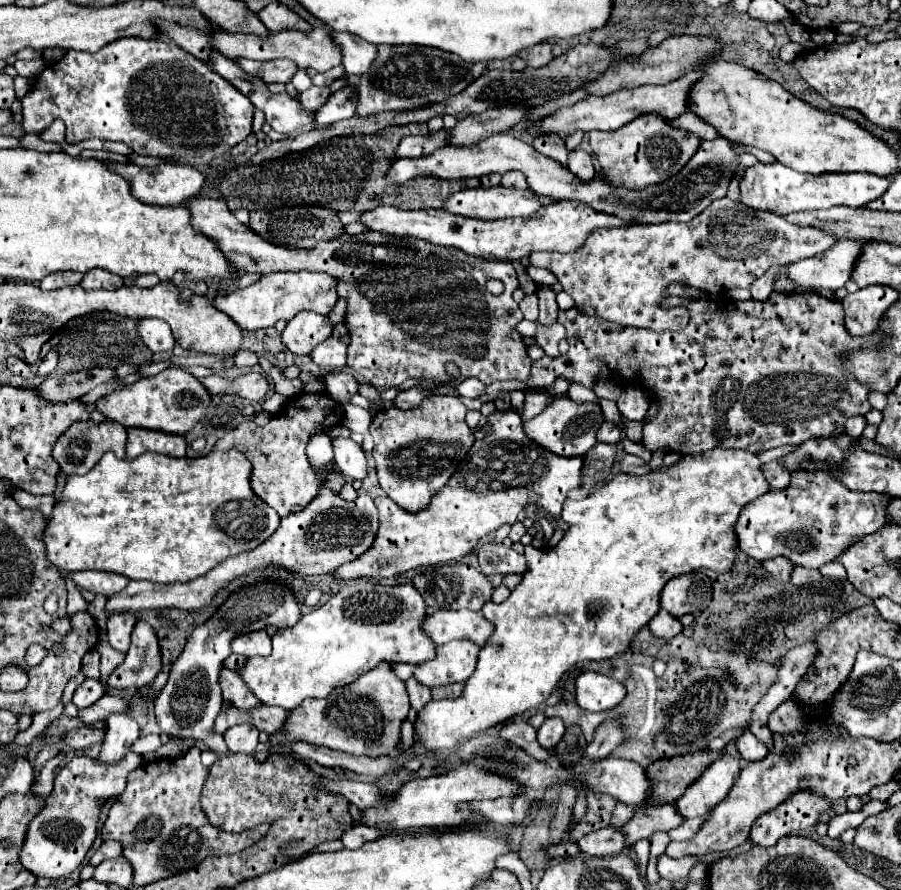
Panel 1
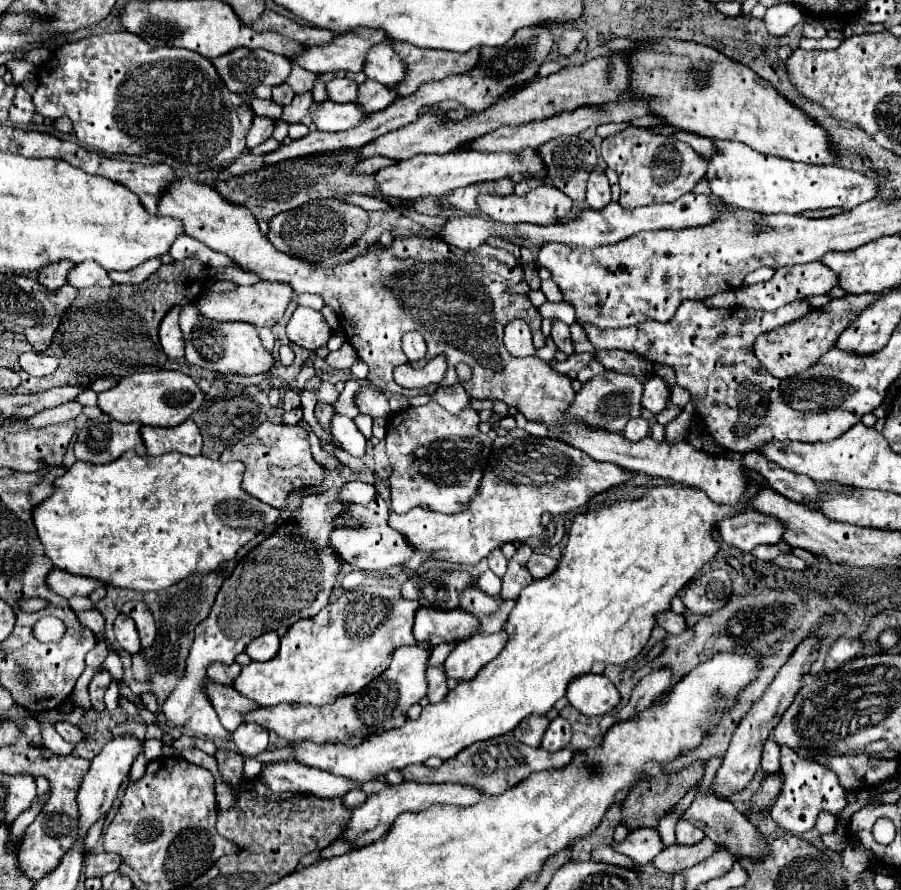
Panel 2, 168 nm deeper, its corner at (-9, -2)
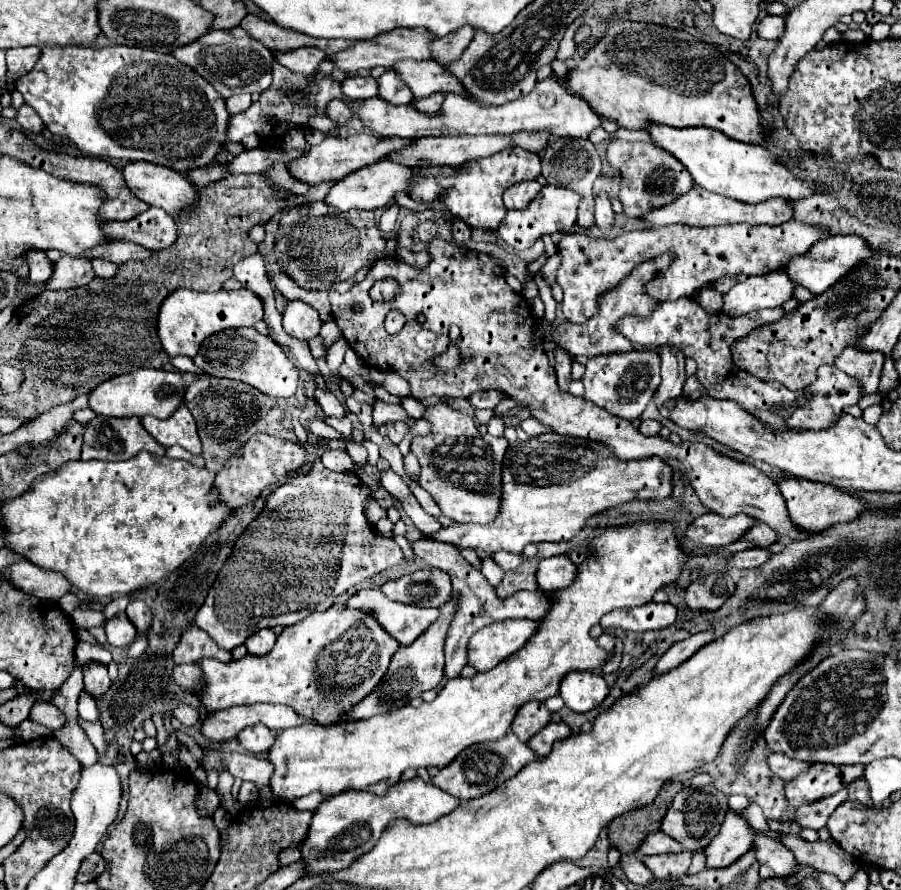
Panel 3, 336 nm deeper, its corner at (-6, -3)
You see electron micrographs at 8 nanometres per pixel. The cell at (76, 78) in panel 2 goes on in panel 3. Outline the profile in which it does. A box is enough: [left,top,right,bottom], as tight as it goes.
[15,46,229,172]

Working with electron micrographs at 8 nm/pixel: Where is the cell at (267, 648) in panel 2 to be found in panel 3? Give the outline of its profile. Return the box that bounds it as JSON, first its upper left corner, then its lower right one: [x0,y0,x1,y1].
[245,630,275,656]

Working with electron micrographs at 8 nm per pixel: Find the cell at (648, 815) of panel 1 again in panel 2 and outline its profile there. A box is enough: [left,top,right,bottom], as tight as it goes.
[682,787,768,859]

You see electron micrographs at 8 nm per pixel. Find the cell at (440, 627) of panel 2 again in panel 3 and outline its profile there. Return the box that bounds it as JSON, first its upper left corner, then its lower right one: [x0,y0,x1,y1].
[345,588,439,646]

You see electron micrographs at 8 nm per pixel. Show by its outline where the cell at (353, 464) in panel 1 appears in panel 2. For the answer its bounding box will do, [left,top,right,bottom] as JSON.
[332,415,366,457]

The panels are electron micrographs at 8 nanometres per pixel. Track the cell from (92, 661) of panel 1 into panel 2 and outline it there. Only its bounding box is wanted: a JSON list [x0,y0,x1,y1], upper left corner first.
[86,641,108,671]

